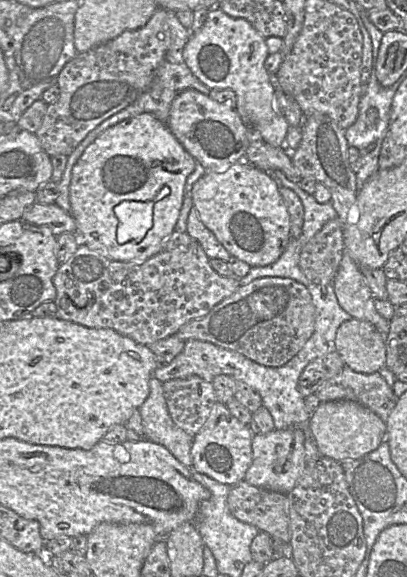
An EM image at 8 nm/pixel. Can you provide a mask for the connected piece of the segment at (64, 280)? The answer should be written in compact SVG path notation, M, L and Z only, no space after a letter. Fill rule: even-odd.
M176 230L164 242L161 250L144 262L112 261L80 243L72 257L60 264L53 279L57 291L54 300L57 306L56 317L90 328L110 328L148 346L176 334L188 322L204 317L240 287L239 278L219 275L211 267L209 260L195 239L188 233ZM72 290L88 292L92 300L85 307L79 308L73 302Z

